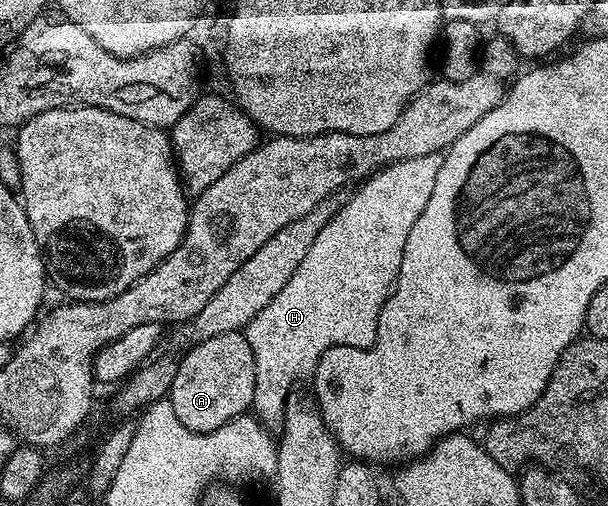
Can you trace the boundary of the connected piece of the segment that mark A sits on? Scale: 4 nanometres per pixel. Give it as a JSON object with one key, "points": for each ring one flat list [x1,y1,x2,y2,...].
{"points":[[243,332,214,335,205,341,195,342,191,348,184,358,179,358,170,400,174,415,178,415,182,427,190,427,190,431,195,433,212,433,222,427,222,423,230,423,230,419,245,416,251,410,254,399,254,351,250,351,250,343]]}

